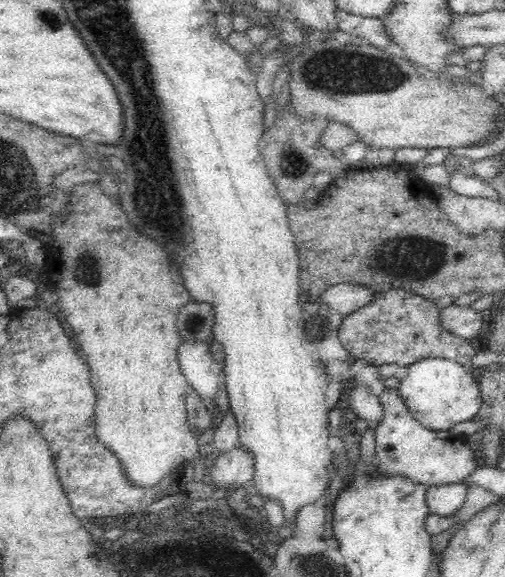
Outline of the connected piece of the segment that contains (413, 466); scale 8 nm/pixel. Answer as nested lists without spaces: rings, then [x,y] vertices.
[[[385,389],[380,397],[383,407],[382,419],[374,430],[375,437],[375,471],[387,476],[401,476],[409,478],[423,486],[445,485],[459,483],[476,468],[473,460],[473,450],[465,444],[464,436],[456,436],[450,430],[431,430],[423,427],[411,415],[407,406],[401,400],[397,389]]]

